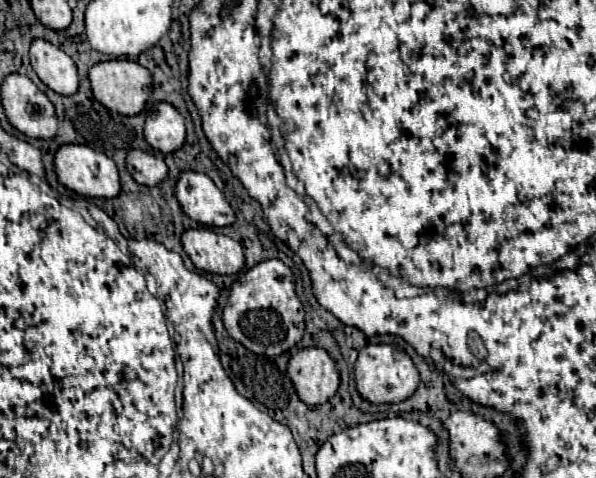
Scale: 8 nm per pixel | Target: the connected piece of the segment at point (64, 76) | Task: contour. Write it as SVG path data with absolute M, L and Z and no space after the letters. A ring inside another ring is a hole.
M47 40L31 44L31 64L37 76L57 94L73 96L79 90L79 74L75 62Z

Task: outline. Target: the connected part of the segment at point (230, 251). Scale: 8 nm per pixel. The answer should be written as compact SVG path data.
M209 228L187 230L181 242L199 270L233 276L245 268L243 246L225 234L217 234Z

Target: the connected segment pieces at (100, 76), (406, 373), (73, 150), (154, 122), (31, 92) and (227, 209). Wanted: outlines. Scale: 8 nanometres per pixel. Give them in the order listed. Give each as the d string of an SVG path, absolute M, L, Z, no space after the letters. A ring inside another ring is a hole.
M131 60L99 62L89 70L89 80L97 100L101 100L101 104L105 104L105 108L109 108L111 112L123 116L139 114L151 96L151 72L145 66Z
M369 344L359 352L355 364L355 380L359 394L375 404L381 402L401 402L409 398L419 386L419 370L415 368L411 356L403 350L397 350L391 344Z
M69 144L61 146L55 154L55 172L59 176L59 182L67 186L69 190L81 194L81 196L95 196L95 198L117 198L121 184L119 184L119 170L111 158L107 158L103 152L95 152L89 146L81 144Z
M157 102L147 114L145 138L163 154L179 150L185 144L185 120L179 110L169 102Z
M9 74L1 84L1 104L9 122L29 138L43 138L53 140L57 136L57 116L55 106L49 102L45 92L41 92L27 76Z
M183 172L177 180L175 190L183 212L191 220L219 228L235 222L235 212L229 200L207 174Z

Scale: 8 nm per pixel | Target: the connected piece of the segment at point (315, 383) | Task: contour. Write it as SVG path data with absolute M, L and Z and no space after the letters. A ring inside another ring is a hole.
M303 348L289 360L289 378L307 404L325 404L339 388L337 362L323 348Z

